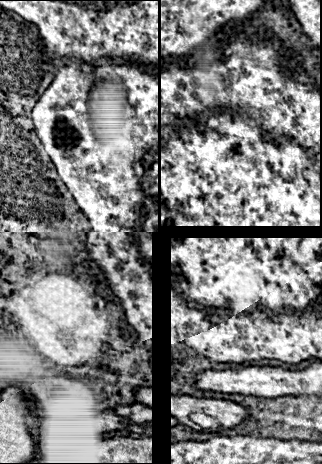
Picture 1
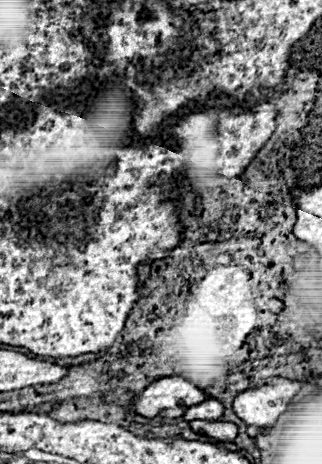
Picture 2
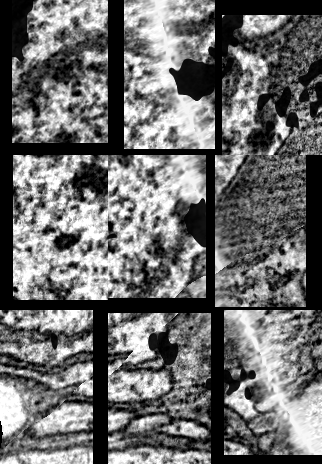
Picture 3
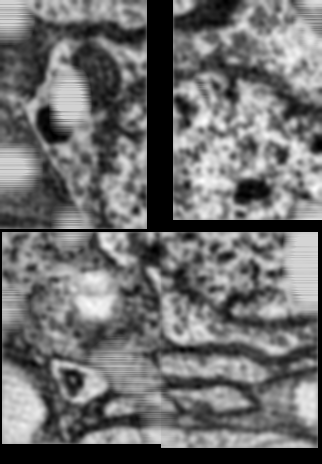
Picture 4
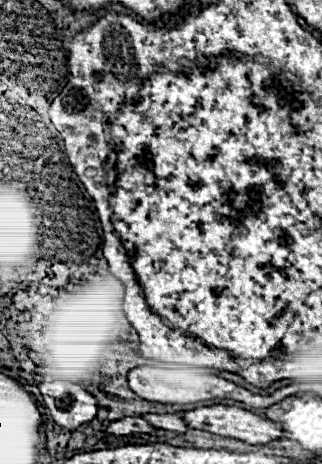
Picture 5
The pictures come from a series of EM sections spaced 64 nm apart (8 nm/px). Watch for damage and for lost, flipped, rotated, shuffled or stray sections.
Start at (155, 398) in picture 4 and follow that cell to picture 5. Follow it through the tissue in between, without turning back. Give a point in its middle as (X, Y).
(174, 423)

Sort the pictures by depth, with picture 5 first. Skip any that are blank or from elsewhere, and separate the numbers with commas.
5, 3, 4, 1, 2

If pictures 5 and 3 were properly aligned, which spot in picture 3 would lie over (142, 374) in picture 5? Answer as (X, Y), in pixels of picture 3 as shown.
(163, 376)

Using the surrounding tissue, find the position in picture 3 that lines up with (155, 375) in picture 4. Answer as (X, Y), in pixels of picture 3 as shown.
(164, 399)

